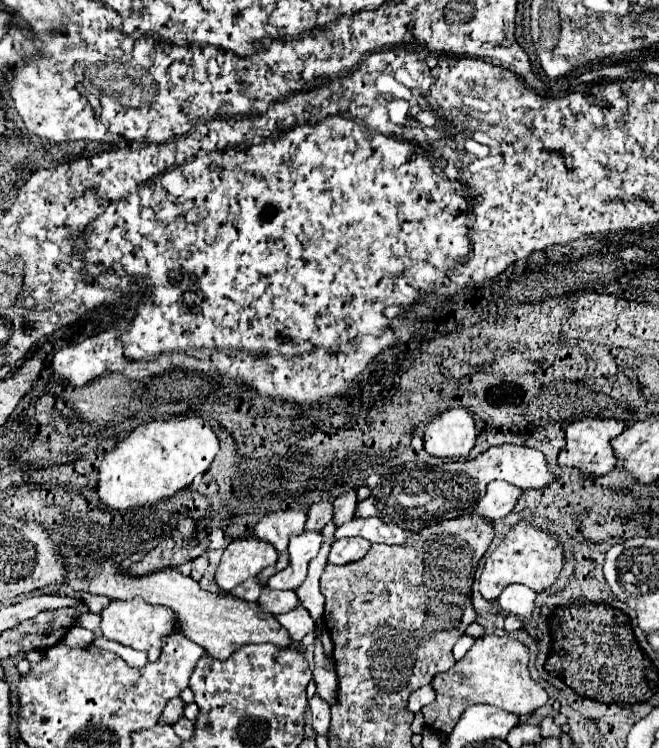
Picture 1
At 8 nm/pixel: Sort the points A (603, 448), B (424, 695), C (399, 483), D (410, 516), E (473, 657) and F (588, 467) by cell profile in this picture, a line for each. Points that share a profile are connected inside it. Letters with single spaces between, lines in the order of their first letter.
A F
B
C D
E

